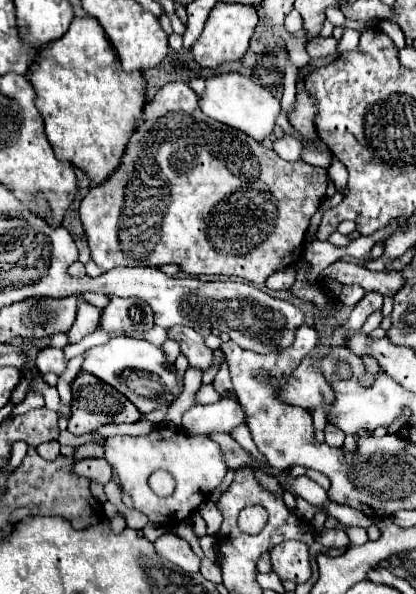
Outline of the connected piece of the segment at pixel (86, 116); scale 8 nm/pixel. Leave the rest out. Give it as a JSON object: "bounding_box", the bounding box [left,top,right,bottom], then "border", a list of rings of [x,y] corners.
{"bounding_box":[29,17,145,185],"border":[[[75,17],[63,37],[41,47],[37,65],[29,75],[29,81],[37,93],[35,105],[43,115],[45,135],[57,159],[71,161],[75,167],[83,169],[93,181],[93,185],[103,183],[117,169],[125,145],[135,131],[145,105],[145,81],[141,71],[125,73],[121,67],[113,67],[115,61],[115,49],[111,47],[99,21],[95,21],[93,17]]]}

